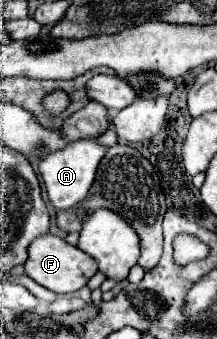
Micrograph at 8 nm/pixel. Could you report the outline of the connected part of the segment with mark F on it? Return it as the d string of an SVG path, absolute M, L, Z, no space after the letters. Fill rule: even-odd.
M45 233L29 245L29 259L25 261L25 273L39 285L51 289L53 293L73 293L87 285L87 281L97 273L97 261L83 253L79 247L65 243L61 237Z

